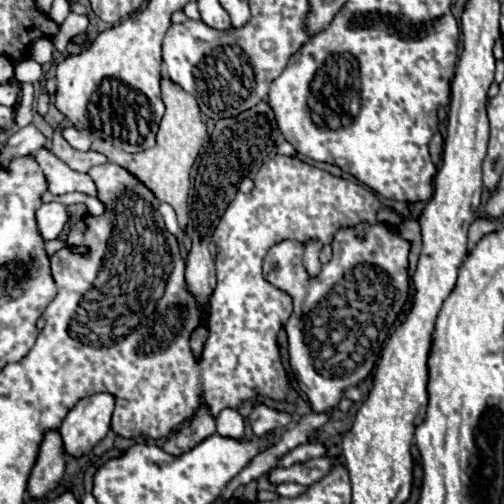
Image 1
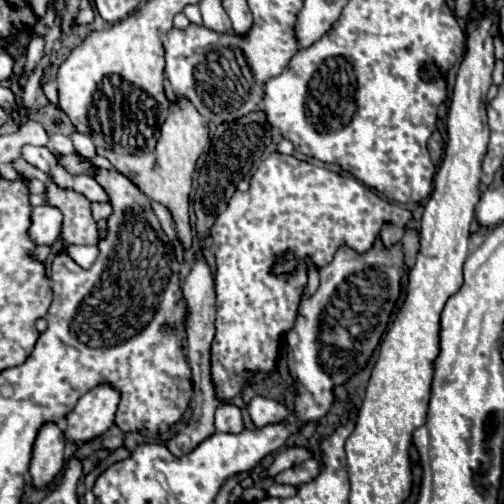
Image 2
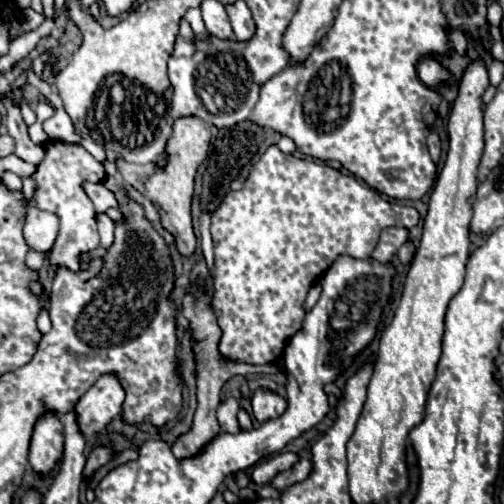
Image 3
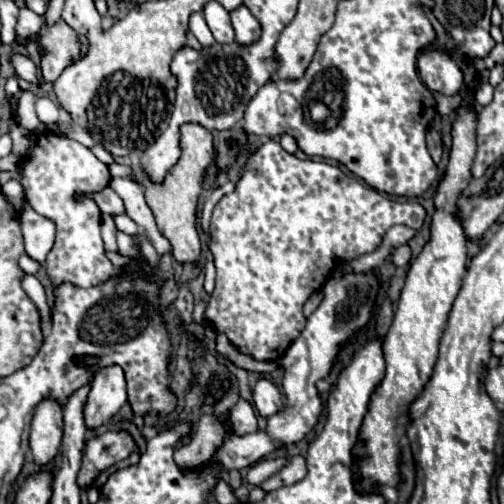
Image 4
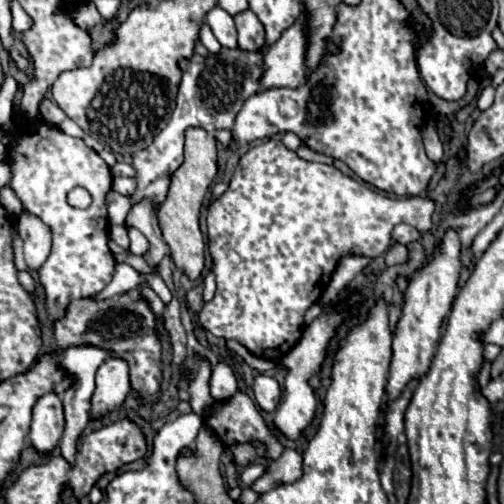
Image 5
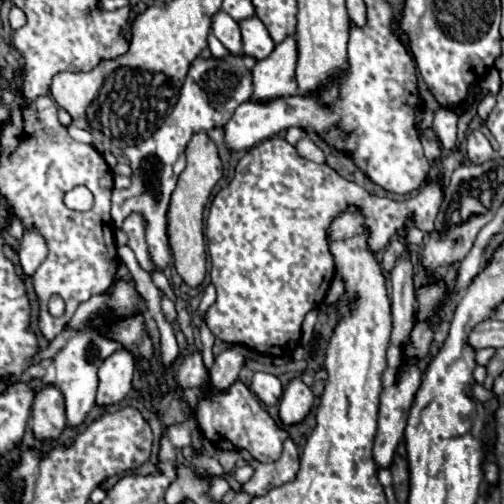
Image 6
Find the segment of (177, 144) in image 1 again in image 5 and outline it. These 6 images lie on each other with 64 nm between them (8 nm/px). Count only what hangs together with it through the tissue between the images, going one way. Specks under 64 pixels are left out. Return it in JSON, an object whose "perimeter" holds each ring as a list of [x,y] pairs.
{"perimeter":[[[188,128],[186,142],[184,142],[184,162],[172,174],[170,188],[168,188],[164,202],[156,206],[158,226],[162,232],[162,238],[170,246],[170,256],[174,264],[192,280],[200,278],[202,268],[204,268],[204,238],[200,232],[198,216],[200,216],[204,194],[216,176],[216,158],[218,156],[216,156],[214,136],[202,128]]]}

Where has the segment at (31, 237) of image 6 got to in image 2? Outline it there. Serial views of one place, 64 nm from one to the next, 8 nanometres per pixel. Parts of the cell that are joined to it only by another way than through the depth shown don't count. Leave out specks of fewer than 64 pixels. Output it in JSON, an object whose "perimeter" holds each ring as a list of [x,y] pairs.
{"perimeter":[[[38,206],[32,212],[32,226],[30,236],[32,240],[42,246],[52,246],[62,230],[62,212],[56,206]]]}

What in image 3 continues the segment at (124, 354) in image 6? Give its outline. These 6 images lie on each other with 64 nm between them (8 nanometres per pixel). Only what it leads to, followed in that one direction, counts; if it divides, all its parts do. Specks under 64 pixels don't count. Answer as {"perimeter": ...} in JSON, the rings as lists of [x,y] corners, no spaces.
{"perimeter":[[[102,376],[76,404],[76,422],[84,436],[104,430],[122,410],[124,390],[114,376]]]}

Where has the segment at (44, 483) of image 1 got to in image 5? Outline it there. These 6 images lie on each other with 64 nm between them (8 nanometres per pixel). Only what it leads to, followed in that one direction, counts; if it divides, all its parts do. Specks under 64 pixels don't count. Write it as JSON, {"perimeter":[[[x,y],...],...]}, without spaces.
{"perimeter":[[[50,392],[34,404],[30,444],[36,448],[38,454],[48,454],[58,446],[62,432],[64,432],[62,402],[54,392]]]}

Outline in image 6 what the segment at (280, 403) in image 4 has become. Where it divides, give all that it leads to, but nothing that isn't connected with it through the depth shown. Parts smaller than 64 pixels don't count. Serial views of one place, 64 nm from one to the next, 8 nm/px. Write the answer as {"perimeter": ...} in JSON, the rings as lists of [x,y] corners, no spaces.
{"perimeter":[[[256,372],[252,378],[252,392],[260,398],[264,406],[276,406],[282,396],[282,384],[276,376],[266,372]]]}

